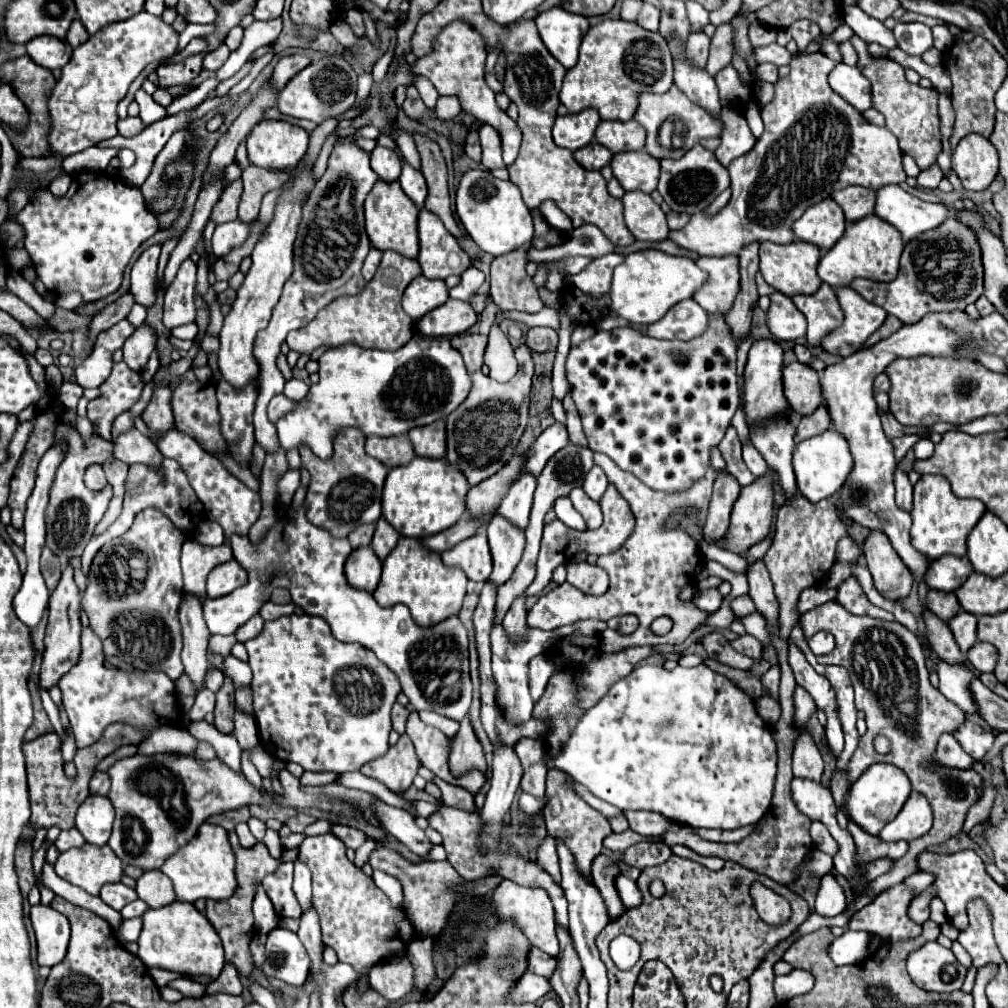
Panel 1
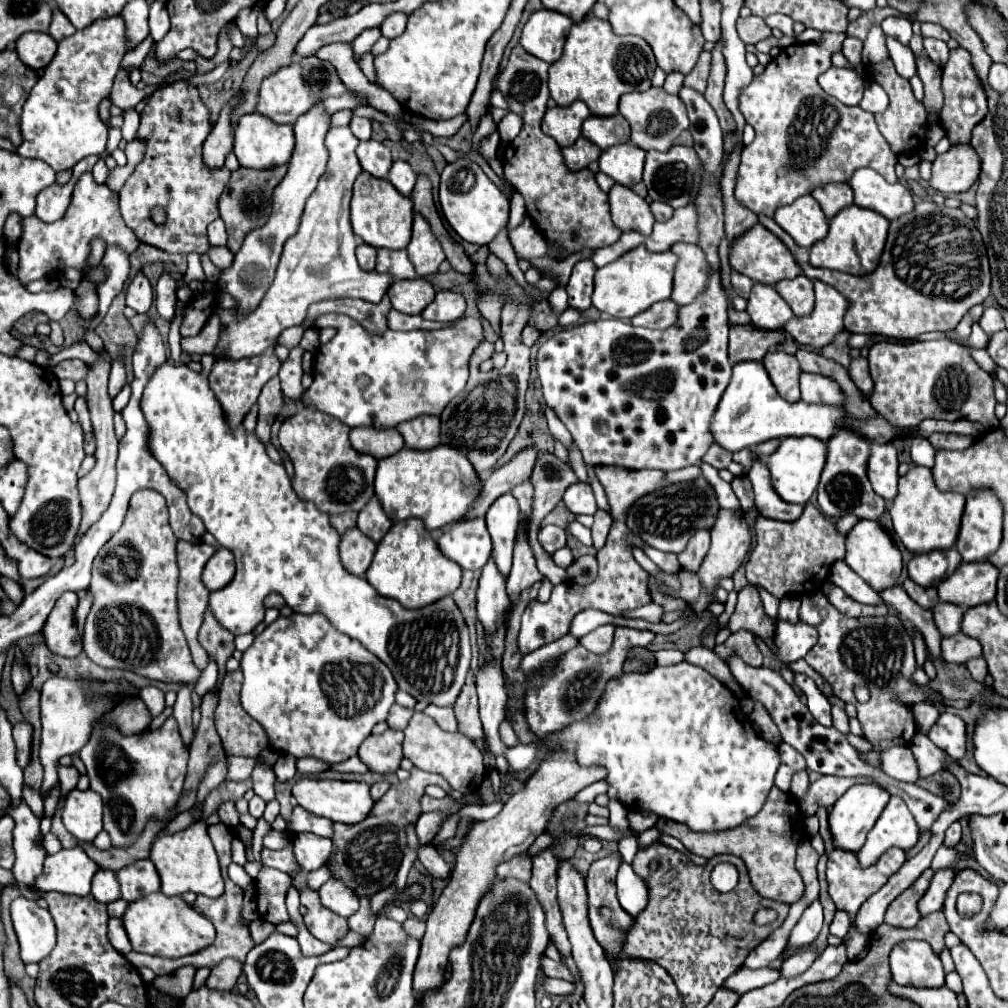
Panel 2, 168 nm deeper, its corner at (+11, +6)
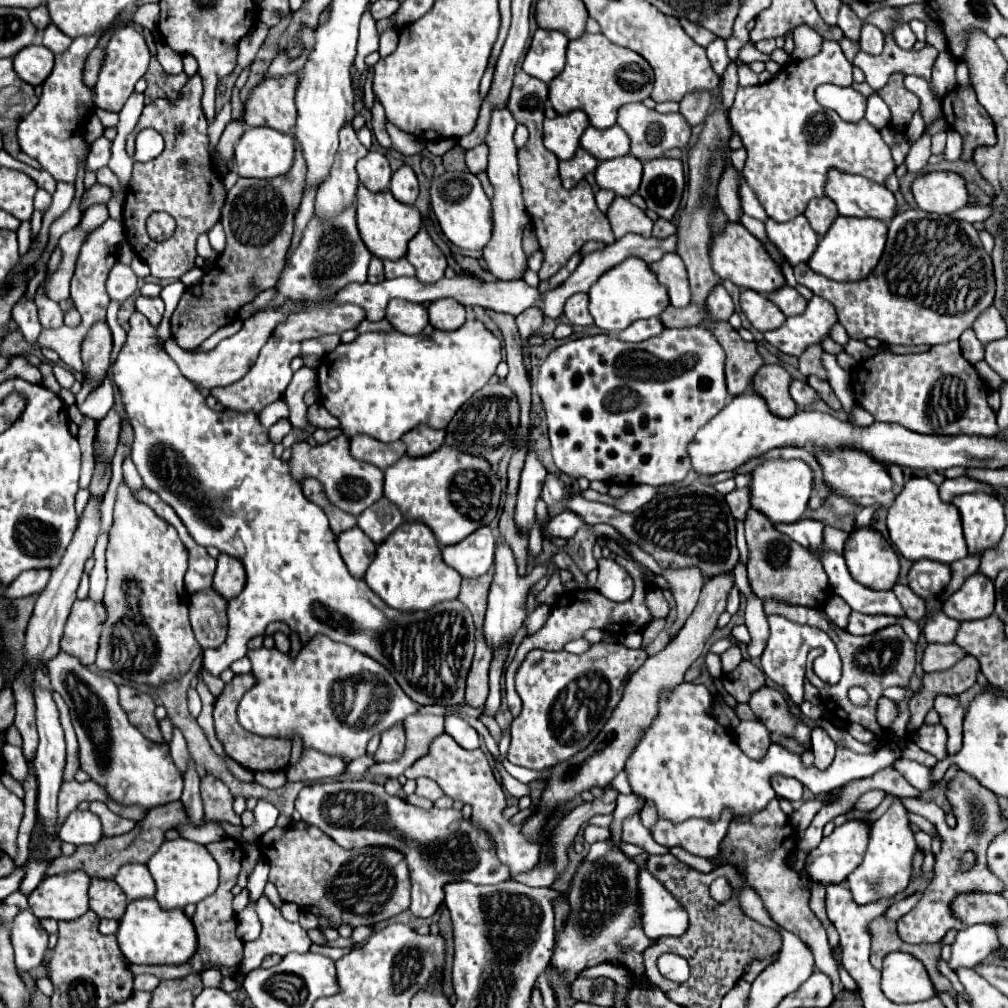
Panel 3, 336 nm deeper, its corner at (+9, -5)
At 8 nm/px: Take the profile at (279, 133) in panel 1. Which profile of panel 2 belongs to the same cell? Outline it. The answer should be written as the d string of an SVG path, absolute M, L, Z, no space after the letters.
M260 113L242 115L234 129L234 153L242 167L250 169L272 169L276 165L284 165L290 161L294 151L294 137L292 125L280 125Z

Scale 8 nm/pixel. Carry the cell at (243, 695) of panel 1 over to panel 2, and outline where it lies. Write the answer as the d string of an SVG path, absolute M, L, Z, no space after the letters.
M232 671L226 673L220 693L218 693L218 705L214 709L214 721L216 721L216 731L220 733L224 751L228 755L242 755L242 757L258 757L258 753L268 747L268 735L264 733L264 729L260 725L256 725L256 721L252 721L252 717L248 717L244 713L244 709L240 709L240 685L242 685L242 671Z

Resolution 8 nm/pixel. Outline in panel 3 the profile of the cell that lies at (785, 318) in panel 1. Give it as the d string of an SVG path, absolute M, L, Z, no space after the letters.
M742 290L740 306L742 306L744 314L748 316L750 324L762 334L768 330L776 330L776 328L780 328L782 322L786 322L786 316L782 314L782 310L776 304L770 304L770 300L766 296L762 296L754 290Z

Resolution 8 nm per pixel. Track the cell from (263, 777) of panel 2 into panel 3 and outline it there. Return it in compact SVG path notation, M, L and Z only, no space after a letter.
M260 800L254 808L254 816L256 816L256 822L252 828L244 828L242 834L240 834L240 840L254 840L258 836L262 836L264 832L268 832L270 828L274 828L276 824L276 818L278 818L280 812L276 812L276 808L266 802L266 800Z

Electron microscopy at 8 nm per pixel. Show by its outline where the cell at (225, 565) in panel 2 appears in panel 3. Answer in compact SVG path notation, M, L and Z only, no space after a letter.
M220 554L212 588L216 592L222 592L222 596L226 596L226 600L232 600L234 596L238 596L242 592L244 584L246 584L246 574L244 574L242 562L228 554Z

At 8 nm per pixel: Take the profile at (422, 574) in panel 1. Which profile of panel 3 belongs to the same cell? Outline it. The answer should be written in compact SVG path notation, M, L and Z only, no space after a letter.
M404 522L378 546L364 580L388 606L404 612L430 610L434 604L458 598L462 582L460 574L442 560L440 546L430 528L420 522Z

